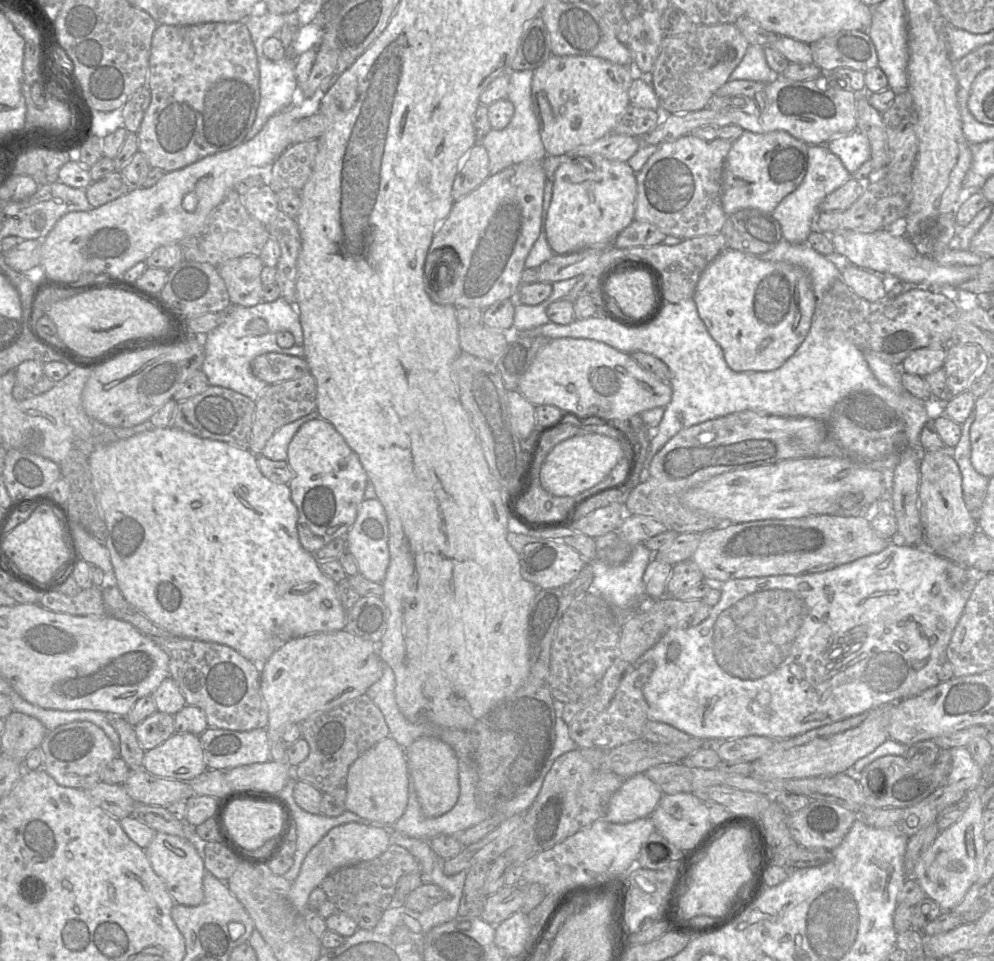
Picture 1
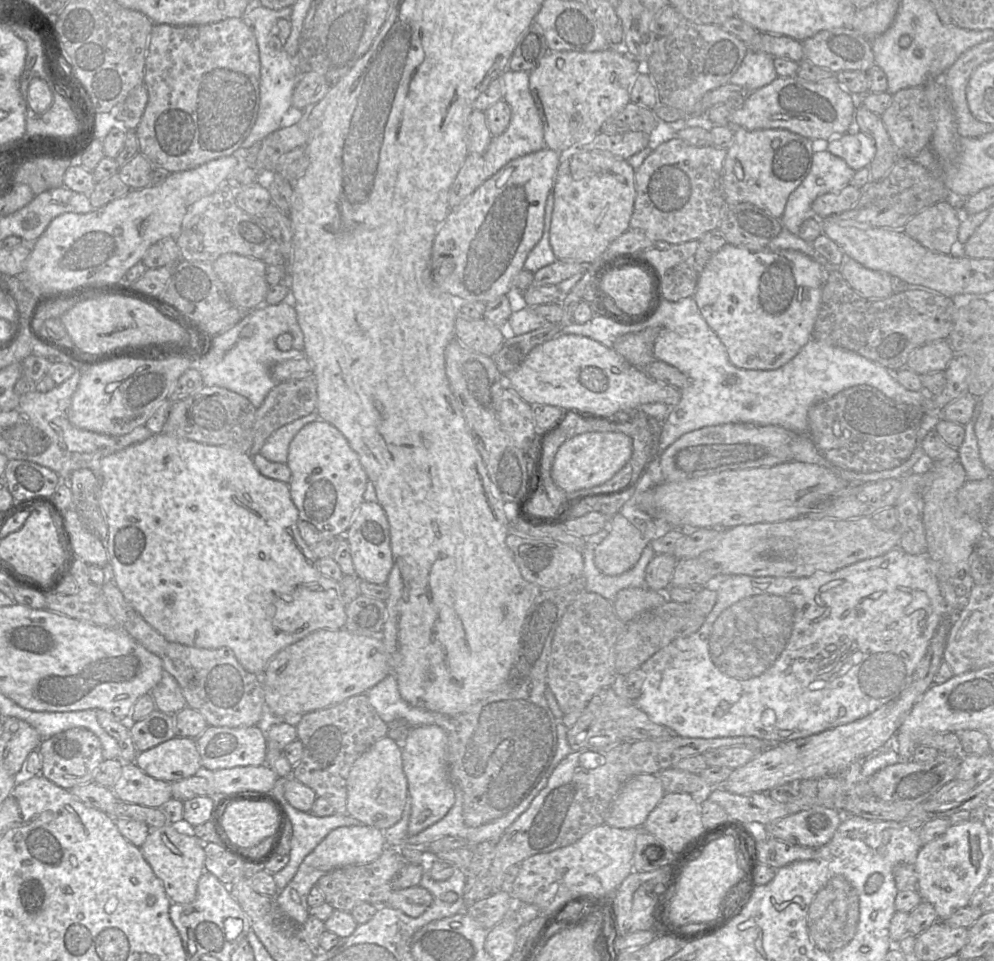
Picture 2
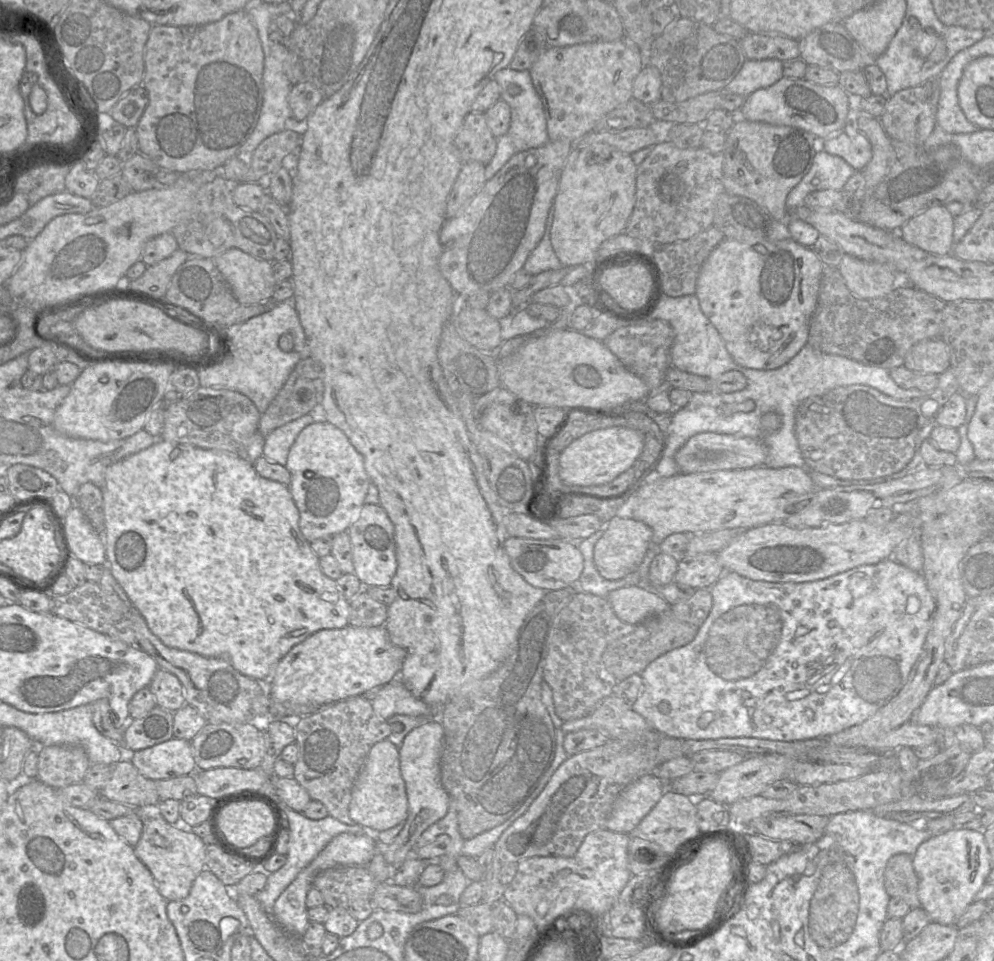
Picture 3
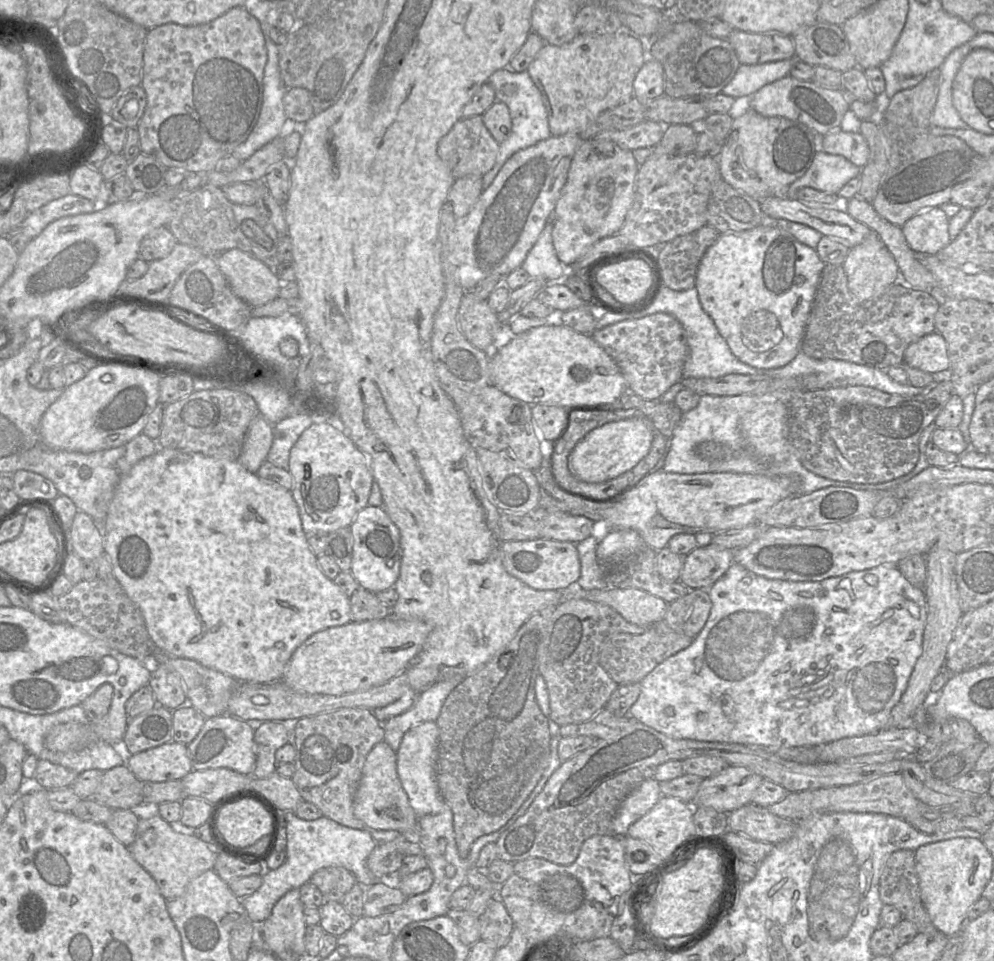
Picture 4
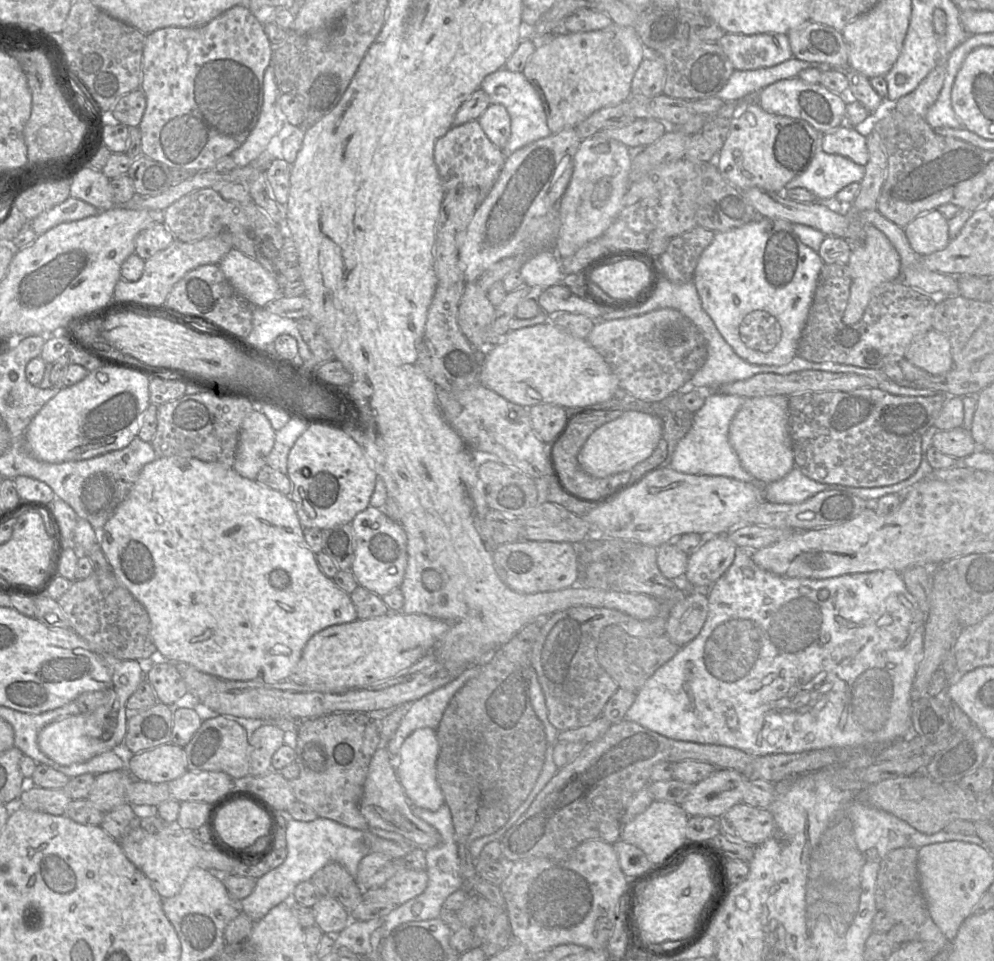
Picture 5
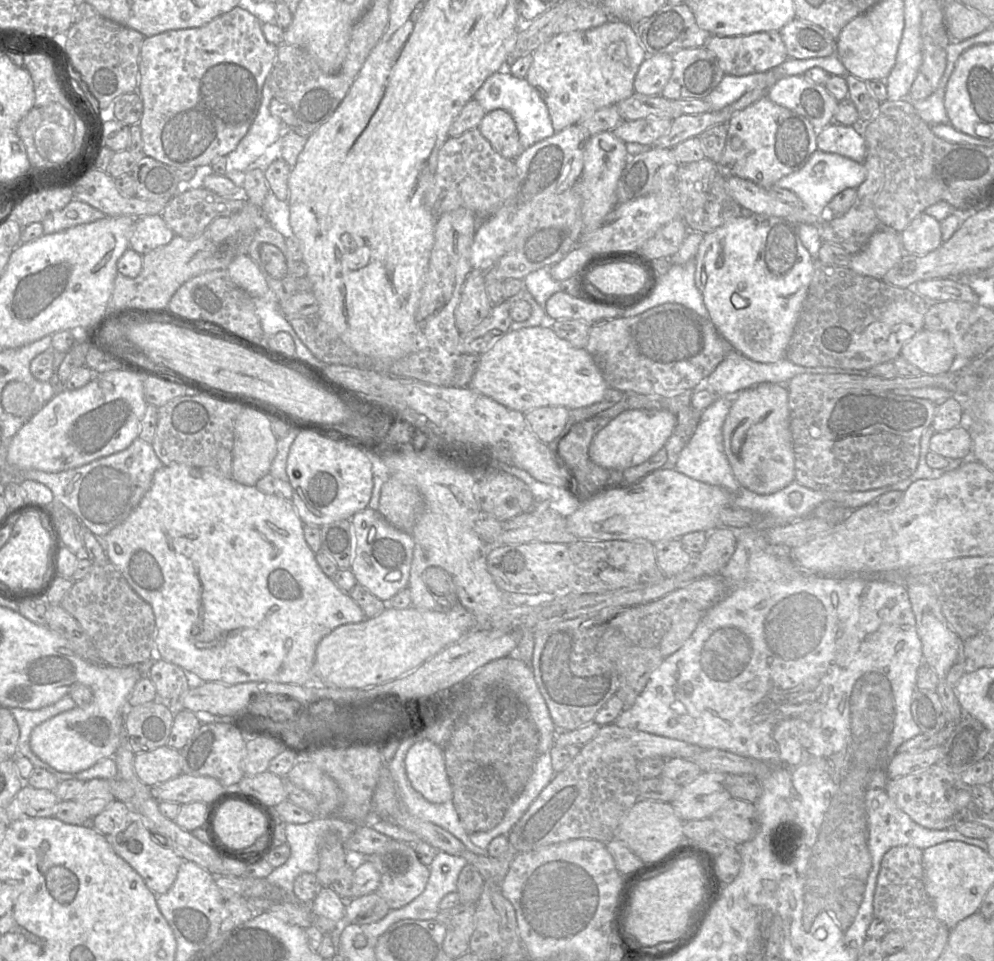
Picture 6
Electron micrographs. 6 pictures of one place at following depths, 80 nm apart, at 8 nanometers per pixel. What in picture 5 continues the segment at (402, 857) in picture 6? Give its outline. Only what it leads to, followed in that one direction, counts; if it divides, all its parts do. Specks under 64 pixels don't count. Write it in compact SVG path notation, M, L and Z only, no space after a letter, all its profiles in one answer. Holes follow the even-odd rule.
M393 859L393 874L383 886L389 897L401 905L420 895L427 887L426 870L408 869L402 859Z

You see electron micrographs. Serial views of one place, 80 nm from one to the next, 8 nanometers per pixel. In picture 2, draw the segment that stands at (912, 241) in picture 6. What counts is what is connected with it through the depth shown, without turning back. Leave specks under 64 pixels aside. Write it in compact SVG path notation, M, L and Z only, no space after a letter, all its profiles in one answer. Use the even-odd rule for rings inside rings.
M941 201L918 212L901 230L926 249L949 255L961 220L960 211L947 201Z

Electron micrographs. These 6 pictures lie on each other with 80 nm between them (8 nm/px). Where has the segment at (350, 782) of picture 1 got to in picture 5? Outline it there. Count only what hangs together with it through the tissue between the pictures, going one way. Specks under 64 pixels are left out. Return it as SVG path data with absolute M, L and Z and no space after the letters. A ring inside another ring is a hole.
M378 747L371 757L359 809L369 826L399 833L417 847L427 850L441 841L436 828L413 814L411 803L405 795L386 747Z

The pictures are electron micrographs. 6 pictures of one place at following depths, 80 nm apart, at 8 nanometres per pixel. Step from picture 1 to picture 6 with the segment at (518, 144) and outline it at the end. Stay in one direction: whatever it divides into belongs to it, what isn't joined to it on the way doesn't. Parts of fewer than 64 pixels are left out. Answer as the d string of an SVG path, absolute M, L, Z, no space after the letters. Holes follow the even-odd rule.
M505 68L490 75L475 92L473 99L482 106L485 113L495 109L508 112L515 121L519 142L524 149L555 133L547 105L538 91L525 78L515 77ZM493 87L498 88L497 94L491 94Z

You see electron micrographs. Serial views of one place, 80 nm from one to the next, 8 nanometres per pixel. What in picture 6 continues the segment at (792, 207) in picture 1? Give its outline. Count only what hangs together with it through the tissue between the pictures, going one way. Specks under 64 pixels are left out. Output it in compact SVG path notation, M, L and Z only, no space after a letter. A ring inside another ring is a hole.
M817 149L808 162L798 171L786 175L776 182L776 186L794 192L801 204L814 216L830 221L835 215L828 209L830 201L847 188L858 188L866 179L867 171L863 163L855 162L835 153Z

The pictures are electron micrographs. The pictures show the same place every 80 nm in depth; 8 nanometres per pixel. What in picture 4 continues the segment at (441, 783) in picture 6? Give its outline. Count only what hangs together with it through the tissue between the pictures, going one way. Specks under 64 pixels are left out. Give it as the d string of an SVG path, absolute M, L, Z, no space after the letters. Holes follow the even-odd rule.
M426 721L412 727L403 736L396 752L397 774L406 792L410 805L417 814L437 814L444 807L443 799L436 781L436 750L438 745L439 728L436 721Z

